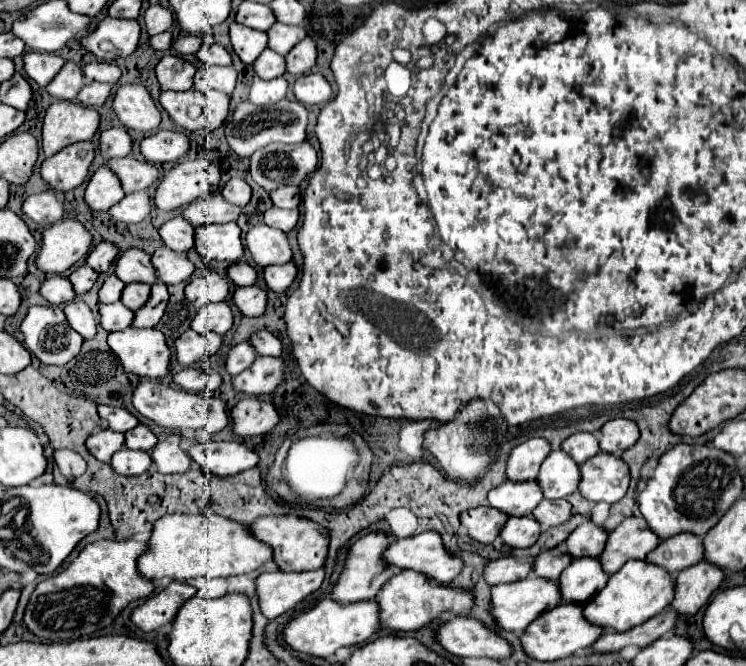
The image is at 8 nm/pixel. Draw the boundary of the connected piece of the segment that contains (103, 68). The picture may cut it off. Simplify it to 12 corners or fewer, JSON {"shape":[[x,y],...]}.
{"shape":[[90,62],[84,66],[88,80],[114,84],[120,68],[114,62]]}

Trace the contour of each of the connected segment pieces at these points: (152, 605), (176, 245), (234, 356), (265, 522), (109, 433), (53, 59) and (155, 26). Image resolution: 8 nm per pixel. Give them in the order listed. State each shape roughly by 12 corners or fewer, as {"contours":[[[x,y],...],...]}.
{"contours":[[[174,580],[132,612],[144,632],[168,628],[196,586]],[[184,216],[162,224],[164,244],[176,252],[194,246],[194,228]],[[248,342],[236,344],[226,360],[230,376],[246,370],[256,358]],[[298,516],[250,524],[284,572],[322,568],[326,528]],[[102,430],[86,440],[94,458],[108,462],[124,446],[124,434]],[[26,52],[26,74],[46,86],[64,66],[58,54]],[[150,6],[146,28],[150,36],[170,30],[174,12]]]}

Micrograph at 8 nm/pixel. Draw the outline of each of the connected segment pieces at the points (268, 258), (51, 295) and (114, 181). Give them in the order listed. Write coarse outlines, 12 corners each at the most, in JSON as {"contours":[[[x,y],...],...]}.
{"contours":[[[266,224],[246,234],[260,266],[292,260],[288,236]],[[66,274],[48,276],[40,294],[54,306],[74,300]],[[110,168],[94,172],[86,186],[92,210],[108,210],[124,198]]]}

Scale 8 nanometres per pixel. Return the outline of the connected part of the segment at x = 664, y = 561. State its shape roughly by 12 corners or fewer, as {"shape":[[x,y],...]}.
{"shape":[[702,538],[662,540],[648,562],[680,572],[704,560]]}

